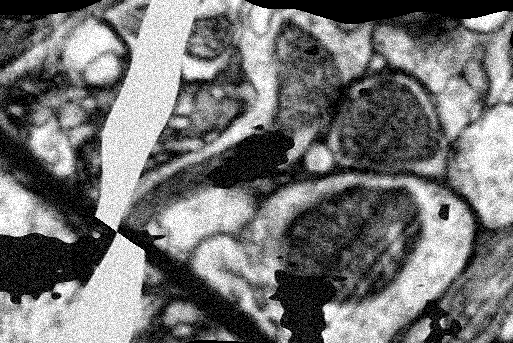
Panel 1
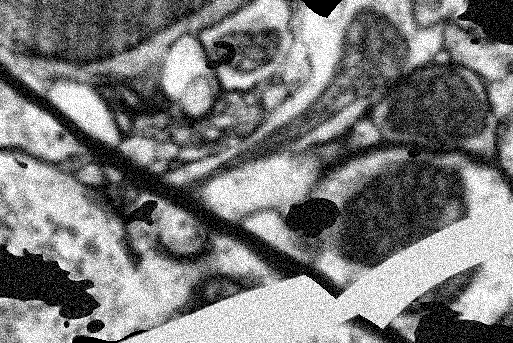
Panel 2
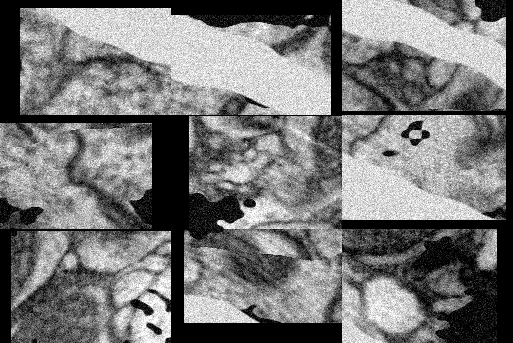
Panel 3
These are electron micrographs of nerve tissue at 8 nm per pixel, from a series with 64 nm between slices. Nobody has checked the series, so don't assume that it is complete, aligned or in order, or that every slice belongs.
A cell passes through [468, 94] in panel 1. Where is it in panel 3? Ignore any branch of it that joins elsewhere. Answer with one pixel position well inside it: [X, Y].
[128, 290]

